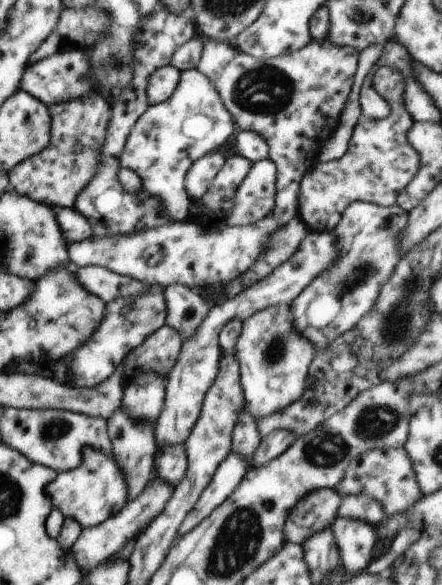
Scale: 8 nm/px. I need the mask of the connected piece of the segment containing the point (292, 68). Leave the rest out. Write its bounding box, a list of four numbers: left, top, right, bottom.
[196,39,360,225]

